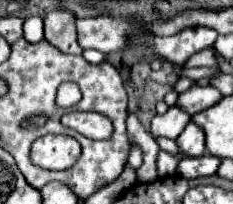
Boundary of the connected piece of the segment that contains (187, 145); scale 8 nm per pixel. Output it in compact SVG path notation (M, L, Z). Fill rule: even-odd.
M188 123L188 127L176 139L176 145L186 157L200 157L204 155L204 133L194 123Z

